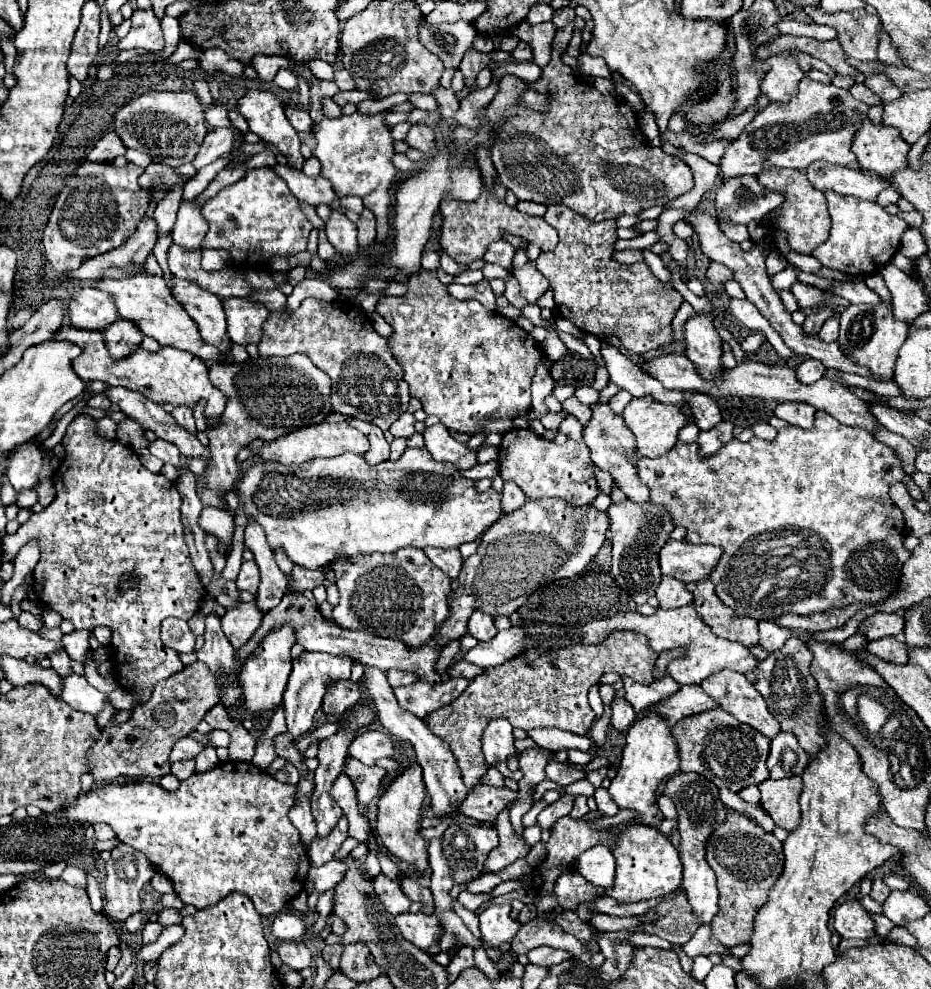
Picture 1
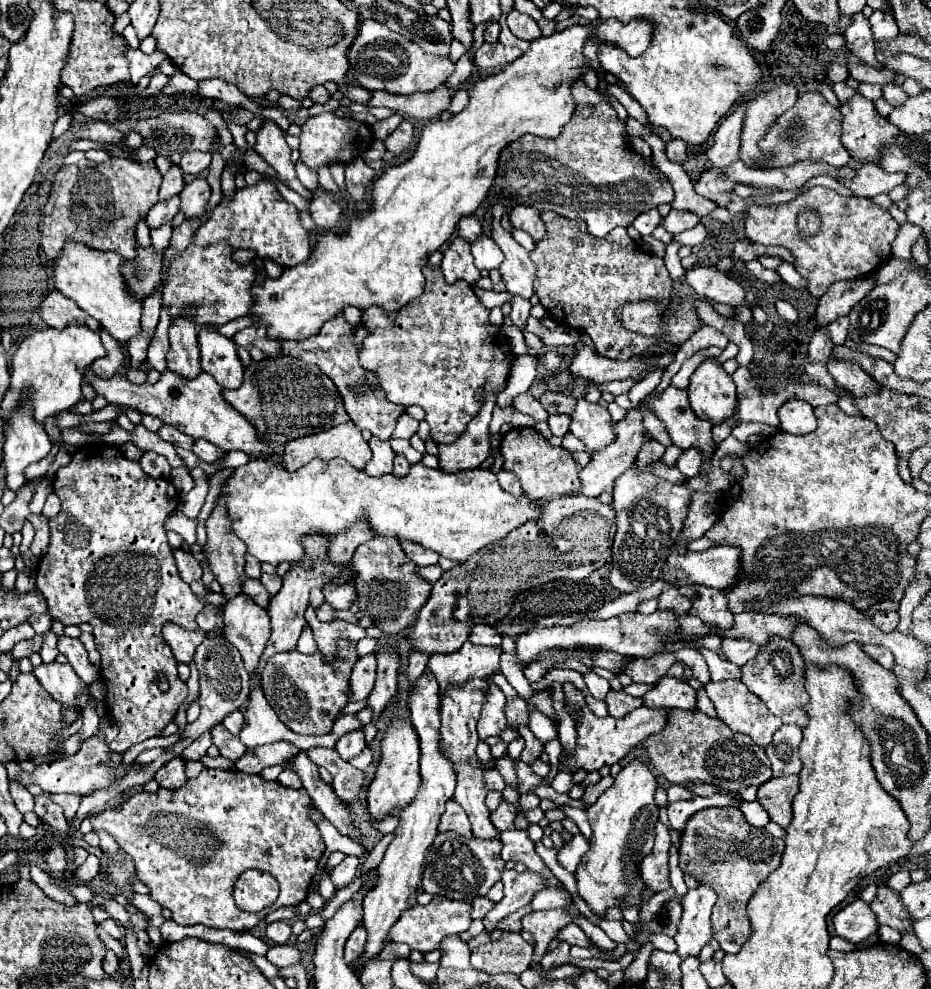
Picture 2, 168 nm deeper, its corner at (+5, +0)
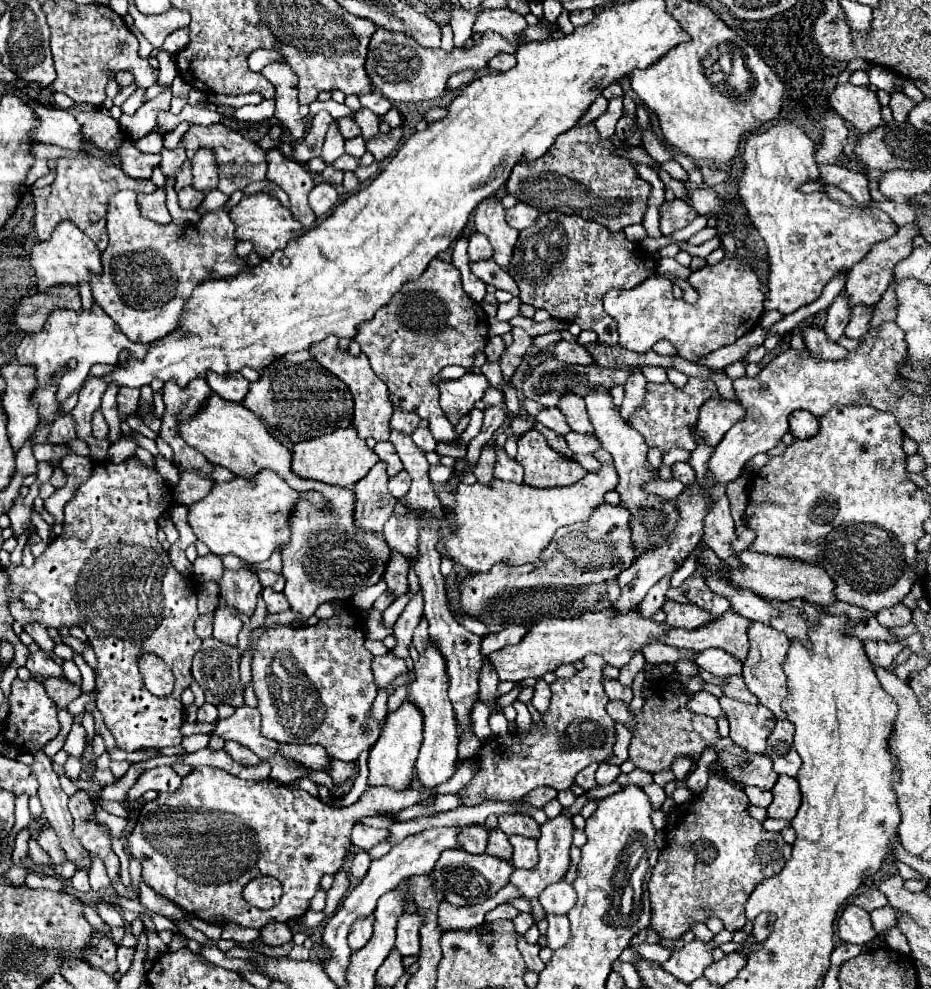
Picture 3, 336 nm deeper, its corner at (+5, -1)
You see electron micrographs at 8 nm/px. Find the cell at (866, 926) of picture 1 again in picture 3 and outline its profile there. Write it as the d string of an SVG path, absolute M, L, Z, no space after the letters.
M854 904L846 906L846 910L842 912L842 916L838 920L838 932L840 932L840 938L848 944L864 946L876 938L870 914Z

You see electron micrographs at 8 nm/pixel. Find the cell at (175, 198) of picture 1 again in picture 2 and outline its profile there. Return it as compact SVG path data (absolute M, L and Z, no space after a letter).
M172 165L170 171L164 175L164 181L160 187L160 201L166 201L166 199L178 195L178 191L182 191L182 187L184 187L182 169L178 165Z

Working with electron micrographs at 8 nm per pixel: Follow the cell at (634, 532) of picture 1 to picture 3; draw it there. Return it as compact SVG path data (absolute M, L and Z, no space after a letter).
M594 386L588 390L584 400L586 400L586 410L590 416L590 422L594 426L594 434L598 436L602 448L608 450L614 458L614 468L620 478L616 492L620 494L622 504L626 506L626 510L632 516L630 524L632 524L634 548L636 548L636 552L644 552L646 548L650 548L650 544L658 544L658 540L662 540L662 536L666 536L666 532L670 532L670 528L674 528L674 524L678 522L678 512L674 508L674 500L664 500L664 498L644 492L640 488L644 482L652 480L650 470L646 468L648 448L646 448L646 442L642 440L642 436L638 436L638 432L634 432L634 428L630 428L628 422L622 418L620 406L616 406L612 402L610 390L606 386Z

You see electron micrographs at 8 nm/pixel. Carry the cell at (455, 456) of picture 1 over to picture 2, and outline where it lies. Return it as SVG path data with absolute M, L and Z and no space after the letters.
M490 395L482 405L482 411L470 421L470 427L462 433L462 439L456 439L450 445L438 445L438 461L440 469L446 473L476 469L482 461L486 461L490 451L490 435L488 423L492 417L492 409L496 405L496 395Z

